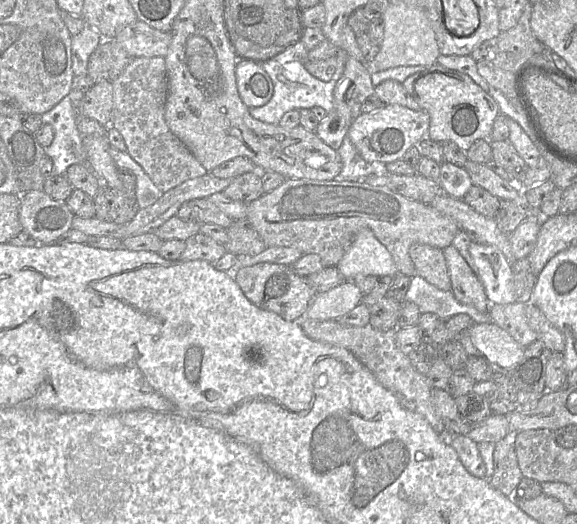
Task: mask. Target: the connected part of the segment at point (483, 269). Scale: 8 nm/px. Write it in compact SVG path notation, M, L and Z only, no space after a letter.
M472 242L469 253L473 260L472 270L482 282L491 304L516 302L513 273L510 262L495 246Z

